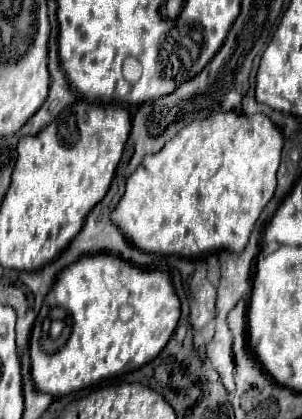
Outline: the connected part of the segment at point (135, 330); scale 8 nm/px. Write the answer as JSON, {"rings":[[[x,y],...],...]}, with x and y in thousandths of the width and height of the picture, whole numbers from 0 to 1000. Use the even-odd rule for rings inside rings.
{"rings":[[[321,604],[281,609],[242,632],[215,637],[103,785],[103,900],[123,933],[169,947],[209,947],[281,928],[334,905],[447,885],[500,866],[553,823],[593,766],[593,714],[573,695],[566,661],[533,647],[474,647],[427,623],[374,609]],[[401,733],[427,733],[427,757],[401,757]]]}

